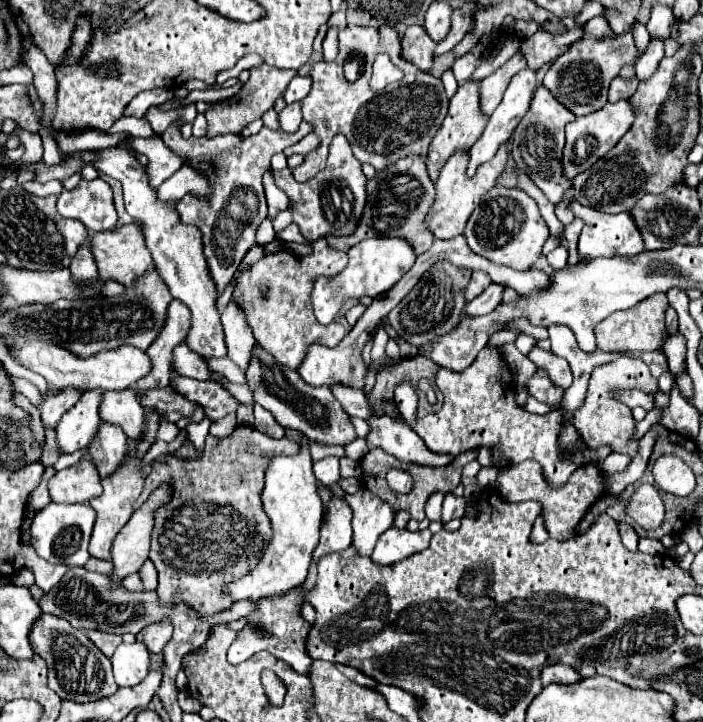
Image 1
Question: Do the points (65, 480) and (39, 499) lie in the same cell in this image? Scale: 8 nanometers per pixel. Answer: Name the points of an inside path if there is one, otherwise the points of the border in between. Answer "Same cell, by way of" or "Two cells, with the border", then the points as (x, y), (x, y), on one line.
Two cells, with the border (52, 503), (50, 493), (48, 493), (48, 483), (49, 480), (54, 476), (55, 472)

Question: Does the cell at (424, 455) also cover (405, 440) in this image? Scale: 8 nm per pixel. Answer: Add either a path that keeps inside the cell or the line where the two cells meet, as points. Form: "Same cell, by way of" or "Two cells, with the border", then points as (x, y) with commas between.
Same cell, by way of (415, 449)

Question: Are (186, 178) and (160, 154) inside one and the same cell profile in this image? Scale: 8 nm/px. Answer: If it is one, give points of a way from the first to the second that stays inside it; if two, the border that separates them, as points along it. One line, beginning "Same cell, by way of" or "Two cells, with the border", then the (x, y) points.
Two cells, with the border (156, 191), (165, 180), (171, 178), (171, 176), (175, 174), (177, 170), (179, 170), (179, 168), (182, 168), (184, 163)

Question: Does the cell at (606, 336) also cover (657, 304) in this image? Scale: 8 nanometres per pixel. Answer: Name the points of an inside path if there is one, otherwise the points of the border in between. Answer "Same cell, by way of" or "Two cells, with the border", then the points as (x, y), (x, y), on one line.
Same cell, by way of (631, 340)

